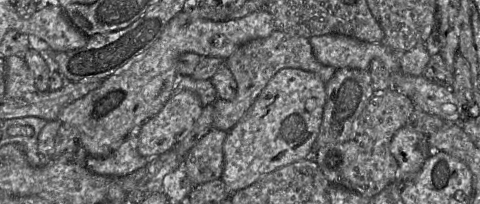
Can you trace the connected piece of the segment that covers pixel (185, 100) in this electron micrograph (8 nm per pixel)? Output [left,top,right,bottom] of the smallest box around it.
[139,90,203,159]

